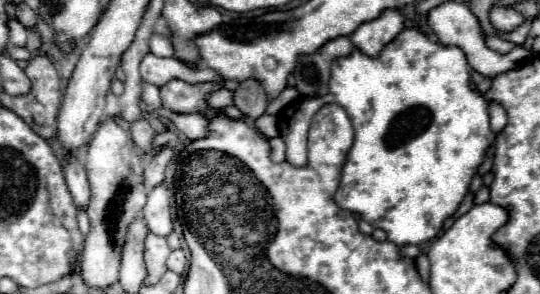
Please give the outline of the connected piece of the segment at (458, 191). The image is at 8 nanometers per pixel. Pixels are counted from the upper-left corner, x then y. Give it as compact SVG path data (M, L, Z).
M403 29L379 57L369 57L355 49L347 57L331 63L329 91L323 97L301 97L277 115L279 135L287 145L287 161L293 167L307 165L307 131L313 115L327 103L341 105L355 129L355 141L343 165L341 185L335 201L341 209L359 213L375 229L383 229L395 245L419 245L435 239L443 221L451 217L469 191L471 179L493 145L495 135L489 129L487 101L471 89L469 63L459 47L429 41L419 29Z

